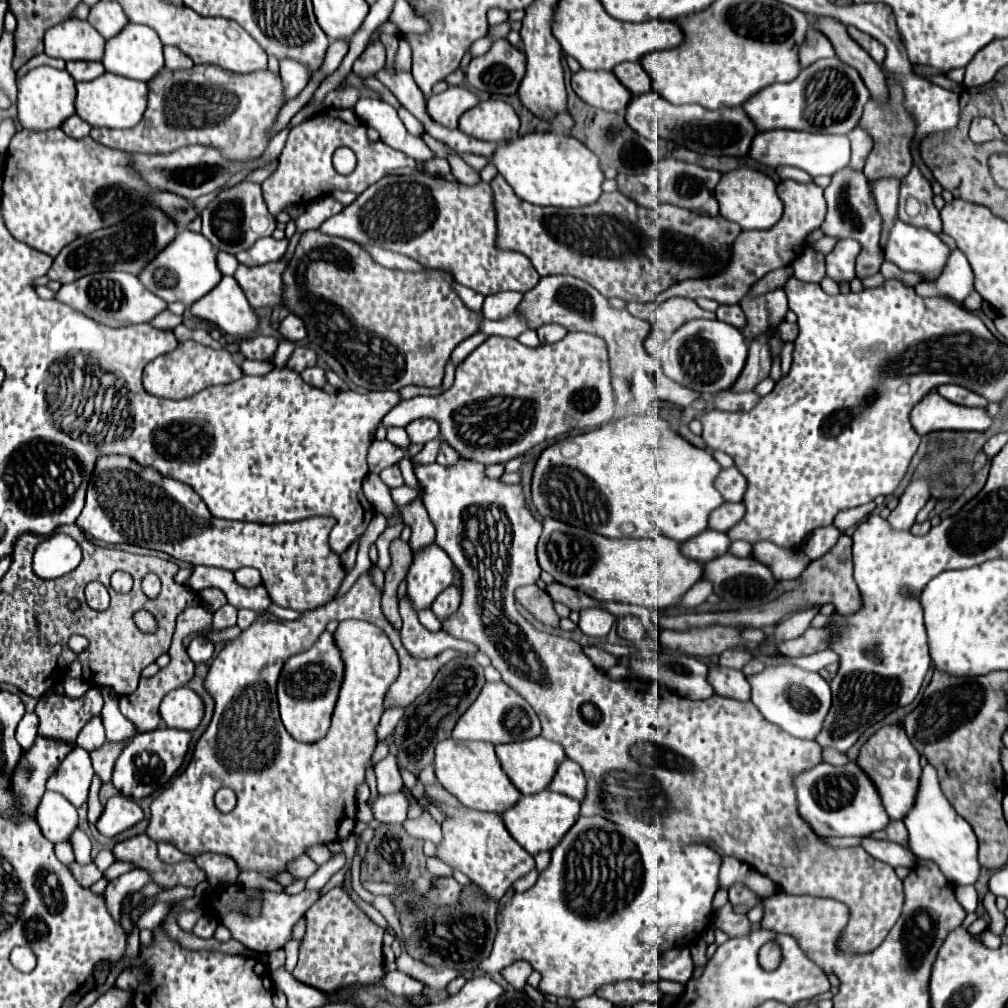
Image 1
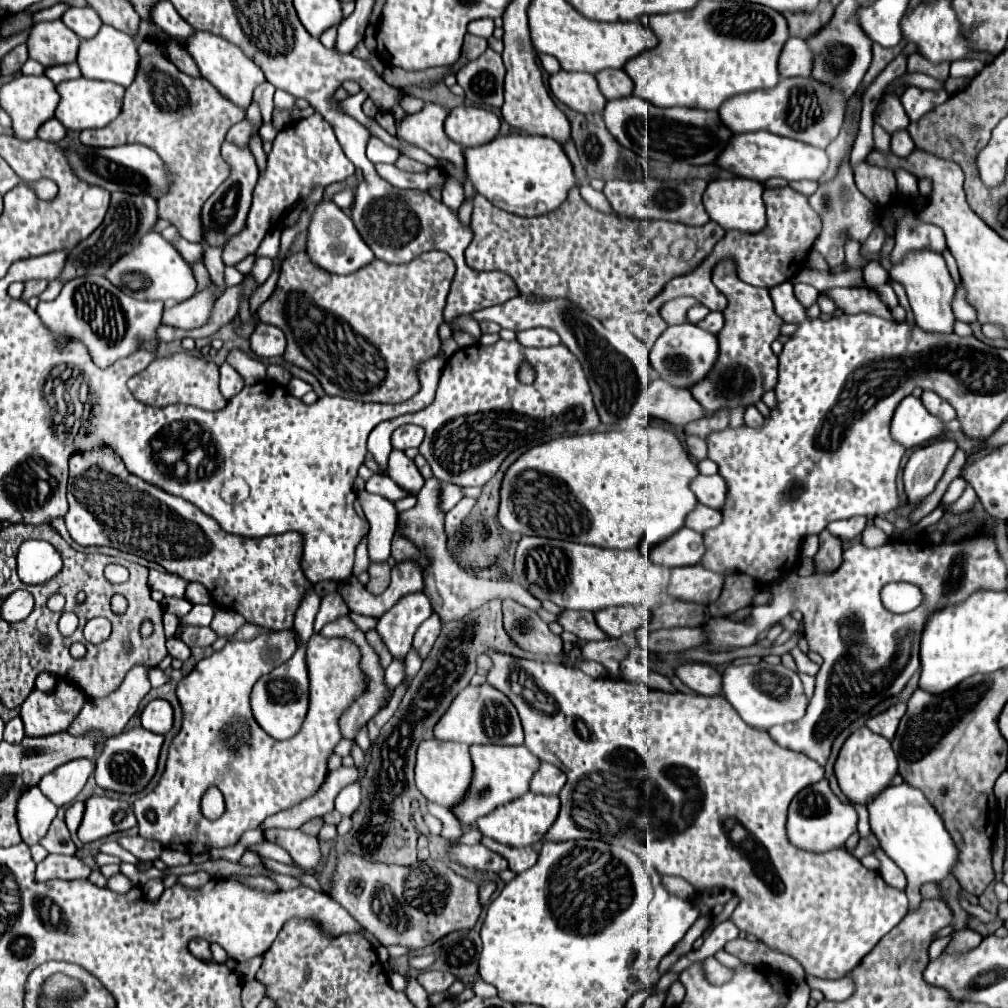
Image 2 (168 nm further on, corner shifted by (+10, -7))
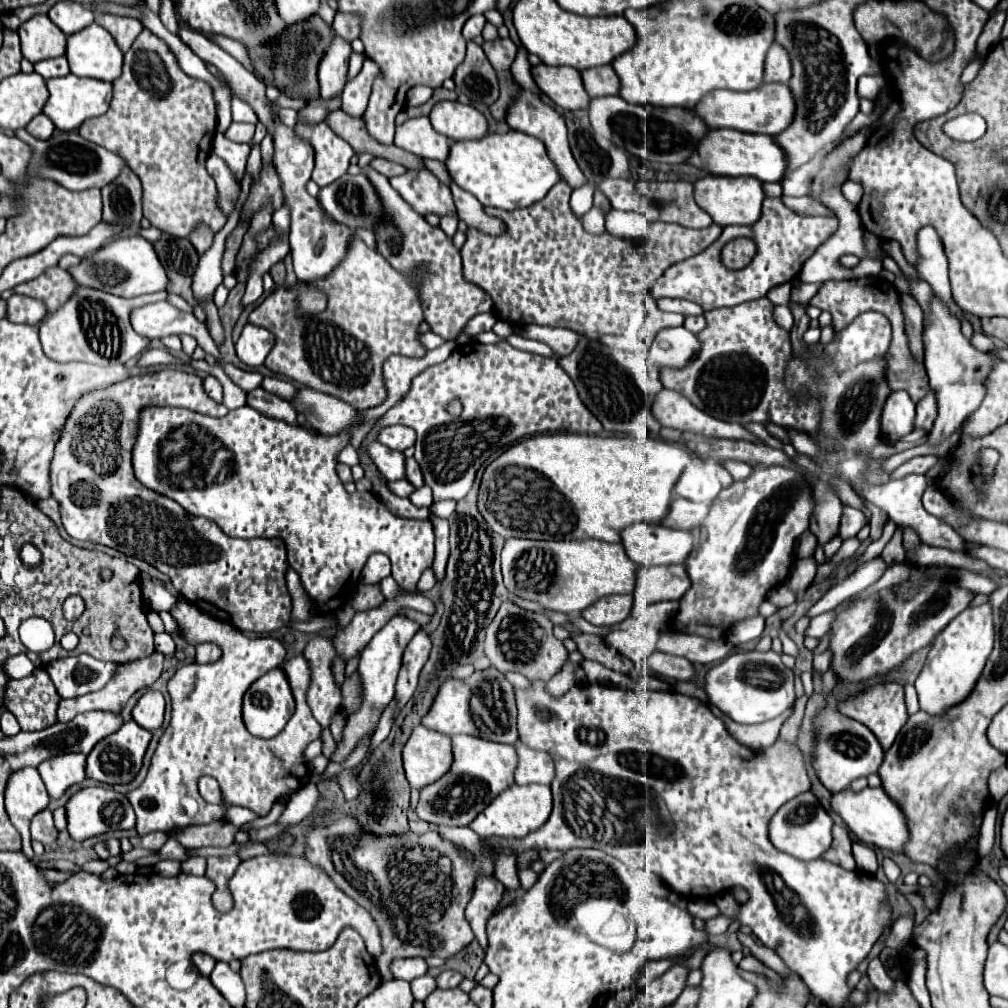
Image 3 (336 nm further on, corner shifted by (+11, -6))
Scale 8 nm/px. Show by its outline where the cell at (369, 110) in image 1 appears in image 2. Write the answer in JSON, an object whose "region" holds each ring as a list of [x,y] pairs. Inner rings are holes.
{"region":[[[372,136],[372,138],[370,138],[366,154],[368,154],[368,160],[372,160],[374,164],[378,164],[378,162],[394,164],[394,160],[400,156],[400,152],[398,152],[396,148],[392,148],[392,146],[384,144],[384,142],[382,142],[380,138],[376,138],[376,136]]]}

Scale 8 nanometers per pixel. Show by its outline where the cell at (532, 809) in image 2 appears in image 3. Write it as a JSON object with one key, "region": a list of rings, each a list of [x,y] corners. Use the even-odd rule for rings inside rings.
{"region":[[[513,785],[509,789],[505,789],[497,799],[493,799],[489,803],[489,807],[485,807],[485,811],[479,813],[479,817],[475,817],[475,821],[469,825],[479,837],[489,837],[489,835],[497,835],[497,837],[525,837],[531,831],[537,831],[551,813],[553,807],[553,799],[551,799],[551,789],[547,785]]]}

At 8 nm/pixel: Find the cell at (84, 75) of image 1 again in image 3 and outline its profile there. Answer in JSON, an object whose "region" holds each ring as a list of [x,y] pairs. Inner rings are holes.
{"region":[[[55,57],[55,59],[45,59],[35,63],[35,71],[45,77],[45,79],[53,79],[53,77],[65,77],[69,75],[69,63],[65,57]]]}

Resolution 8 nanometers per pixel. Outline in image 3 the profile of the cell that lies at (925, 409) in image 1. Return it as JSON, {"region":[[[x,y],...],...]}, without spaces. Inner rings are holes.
{"region":[[[895,391],[889,395],[883,415],[881,415],[881,431],[889,441],[899,441],[915,429],[915,403],[909,393]]]}

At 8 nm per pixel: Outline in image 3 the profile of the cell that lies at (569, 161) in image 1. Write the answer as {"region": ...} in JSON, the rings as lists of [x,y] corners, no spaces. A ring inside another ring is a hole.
{"region":[[[521,131],[489,133],[475,141],[455,141],[451,145],[449,159],[445,161],[453,181],[473,193],[481,205],[499,207],[505,211],[523,209],[541,201],[549,189],[561,181],[553,161],[547,155],[545,145]]]}

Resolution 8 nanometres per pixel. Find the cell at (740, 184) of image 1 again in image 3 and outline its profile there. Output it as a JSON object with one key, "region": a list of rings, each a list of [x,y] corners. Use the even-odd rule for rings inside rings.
{"region":[[[707,175],[695,183],[695,201],[697,205],[707,211],[713,223],[727,227],[727,225],[753,225],[761,217],[761,203],[765,199],[763,183],[755,177],[717,177]]]}

